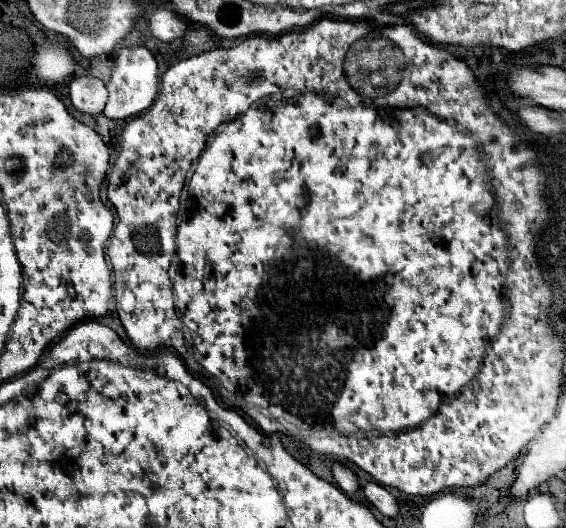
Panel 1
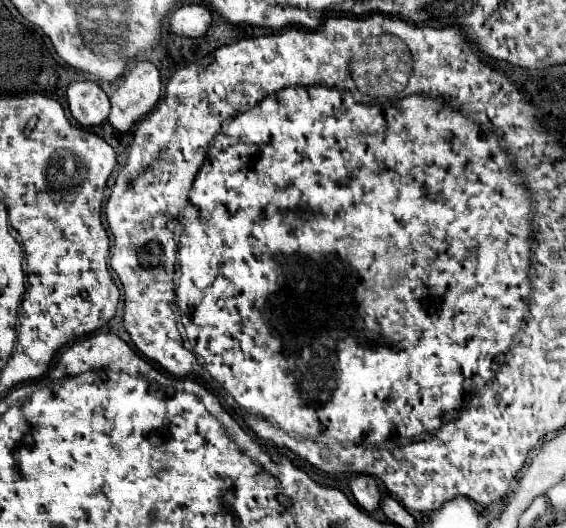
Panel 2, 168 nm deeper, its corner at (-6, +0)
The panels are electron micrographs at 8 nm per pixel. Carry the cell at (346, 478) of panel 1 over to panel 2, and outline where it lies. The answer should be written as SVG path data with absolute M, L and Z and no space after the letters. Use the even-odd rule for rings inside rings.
M373 476L353 478L351 480L351 492L353 492L357 504L367 512L375 512L381 504L381 492L379 492L377 482L373 480Z

